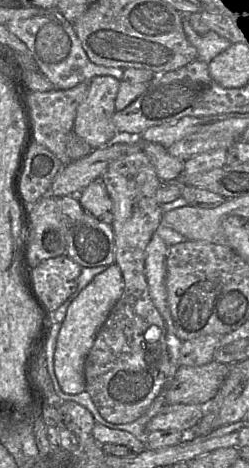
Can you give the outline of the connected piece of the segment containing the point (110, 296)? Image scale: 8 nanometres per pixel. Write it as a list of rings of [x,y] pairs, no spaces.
[[[114,263],[96,275],[78,294],[67,309],[61,323],[54,352],[54,370],[62,390],[67,394],[79,394],[86,390],[85,360],[95,338],[107,320],[114,305],[124,291],[124,280],[120,267]]]

